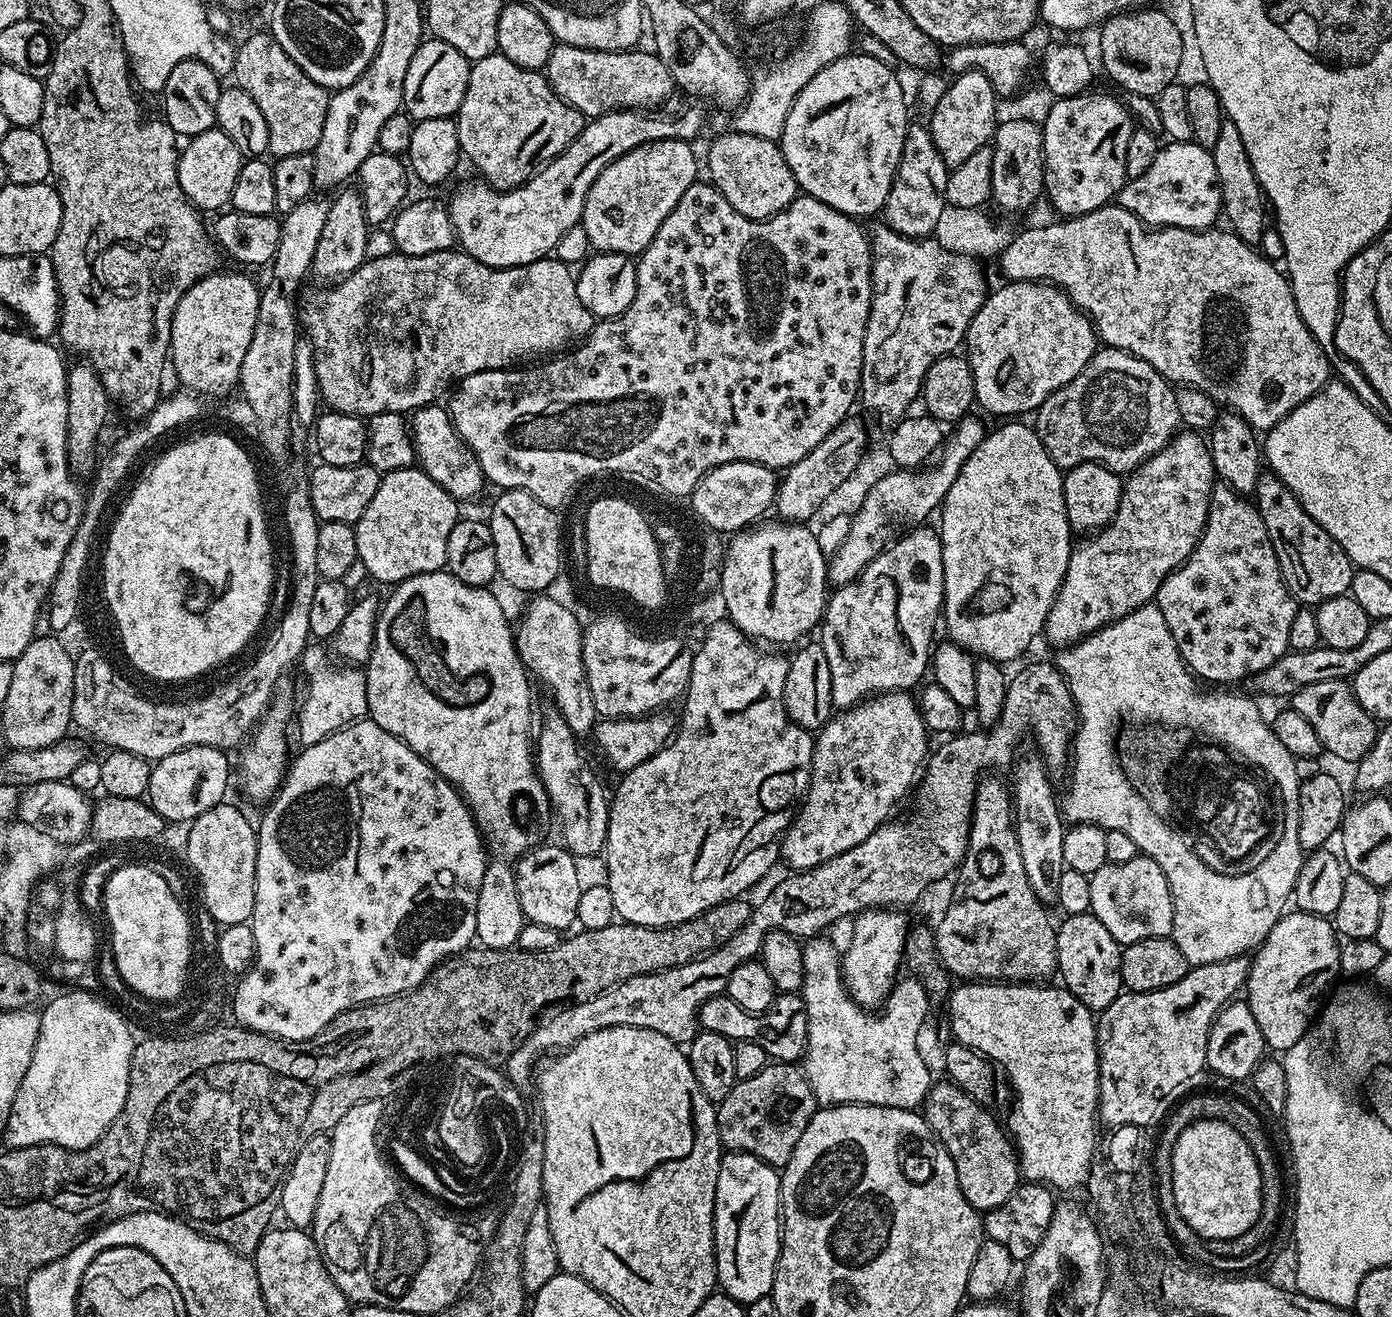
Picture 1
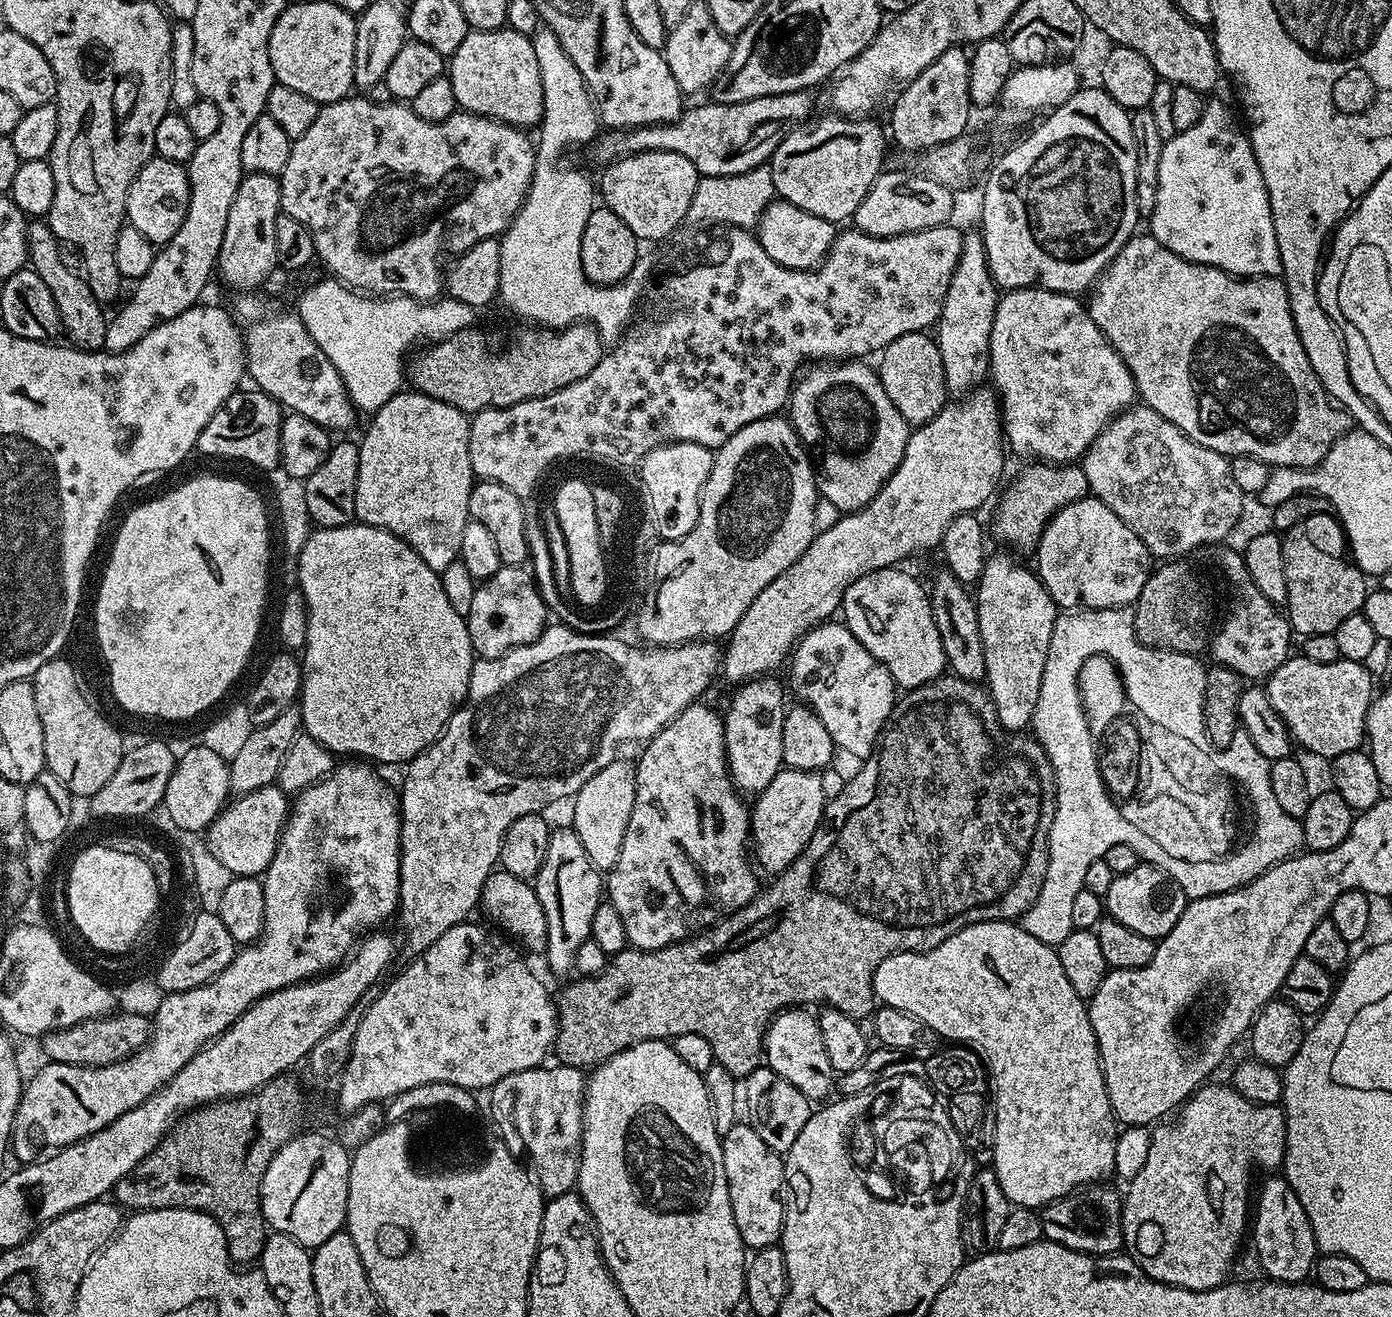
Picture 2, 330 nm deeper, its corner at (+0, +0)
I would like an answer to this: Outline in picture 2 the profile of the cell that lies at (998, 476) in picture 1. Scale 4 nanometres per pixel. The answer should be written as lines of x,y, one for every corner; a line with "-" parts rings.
1032,462
1020,472
1020,477
1009,486
1003,489
1002,495
999,497
1000,505
996,508
996,513
992,516
992,528
990,524
990,532
1001,540
1001,545
1007,546
1009,549
1015,550
1017,553
1031,553
1036,547
1036,543
1040,540
1040,535
1044,532
1044,527
1048,525
1048,521
1052,519
1052,515
1058,510
1062,510
1066,505
1072,504
1076,500
1082,500
1089,495
1089,483
1086,482
1086,476
1083,467
1076,464
1053,466
1043,462

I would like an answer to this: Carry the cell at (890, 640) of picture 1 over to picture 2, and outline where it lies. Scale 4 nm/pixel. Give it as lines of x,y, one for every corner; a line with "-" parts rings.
797,768
781,770
774,774
770,786
755,797
756,805
753,803
750,808
750,840
752,856
758,866
760,864
771,874
779,874
808,845
820,819
824,817
826,795
822,777
820,772
803,772

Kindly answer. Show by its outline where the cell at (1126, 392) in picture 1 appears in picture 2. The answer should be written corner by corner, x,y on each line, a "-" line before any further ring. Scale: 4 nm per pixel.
1133,406
1115,416
1098,434
1098,438
1094,438
1094,442
1085,450
1082,457
1082,467
1086,482
1089,483
1089,493
1101,500
1106,506
1110,506
1110,510
1114,510
1114,514
1118,514
1118,518
1122,518
1122,522
1126,522
1126,526
1130,526
1130,530
1134,530
1134,534
1138,534
1138,538
1142,538
1148,551
1156,558
1184,558
1187,557
1184,556
1187,552
1192,552
1195,548
1202,547
1203,544
1214,544
1218,540
1226,539
1235,530
1236,523
1239,522
1240,515
1244,512
1246,493
1240,489
1238,482
1234,482
1229,457
1194,442
1186,433
1178,430
1178,426
1174,426
1174,422
1166,422
1166,418
1162,418
1162,414
1158,414
1147,406

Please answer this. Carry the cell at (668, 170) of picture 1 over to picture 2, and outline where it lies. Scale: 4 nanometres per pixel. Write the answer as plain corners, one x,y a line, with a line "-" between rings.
673,152
634,154
616,160
601,172
604,173
601,174
600,180
598,176
598,188
600,184
600,196
604,199
601,200
603,207
614,210
614,214
618,214
618,218
622,218
622,222
626,222
626,226
630,226
630,230
640,242
664,240
683,220
689,219
688,211
692,205
694,190
701,178
700,173
696,171
694,162
682,158
682,154
674,154

